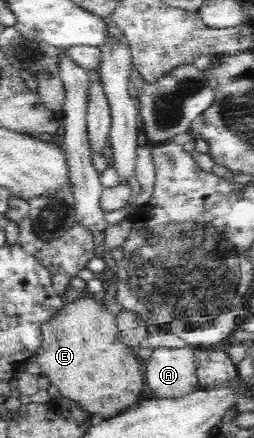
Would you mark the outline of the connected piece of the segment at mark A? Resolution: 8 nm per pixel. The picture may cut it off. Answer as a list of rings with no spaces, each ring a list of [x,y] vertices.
[[[156,348],[152,352],[143,370],[149,397],[181,397],[198,387],[194,349]]]

